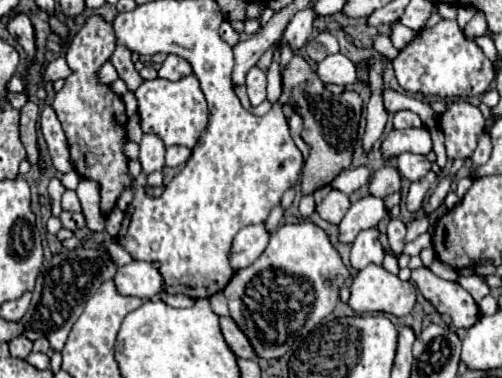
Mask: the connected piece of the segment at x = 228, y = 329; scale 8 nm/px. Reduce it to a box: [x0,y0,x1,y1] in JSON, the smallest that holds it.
[221,318,259,360]

